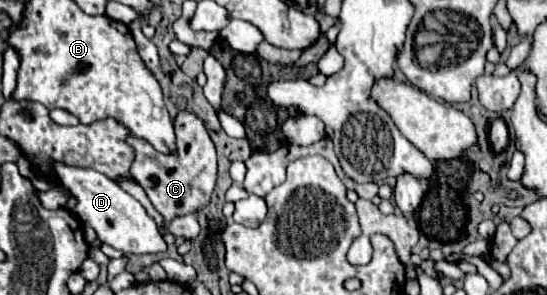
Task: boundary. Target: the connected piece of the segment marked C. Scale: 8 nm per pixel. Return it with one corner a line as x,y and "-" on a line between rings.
180,110
174,118
176,132
176,152
174,154
158,154
150,142
142,142
142,138
128,136
126,142
134,148
136,158
130,166
130,176
144,188
152,206
162,214
164,226
170,224
176,216
194,214
210,202
210,196
216,186
216,148
204,126
204,122
186,110

